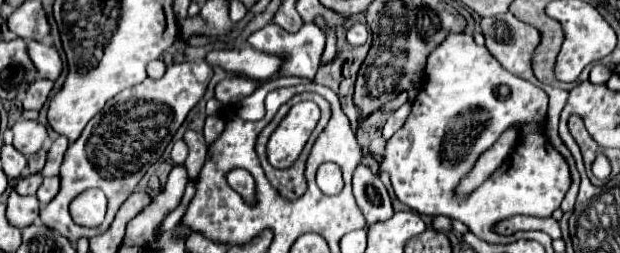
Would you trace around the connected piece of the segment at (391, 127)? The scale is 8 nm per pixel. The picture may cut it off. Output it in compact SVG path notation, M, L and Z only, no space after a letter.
M408 101L404 105L402 105L398 110L395 110L389 118L387 118L387 122L385 122L385 126L383 126L383 138L385 140L389 140L403 124L405 124L405 120L407 120L407 116L409 116L411 112L412 102Z

